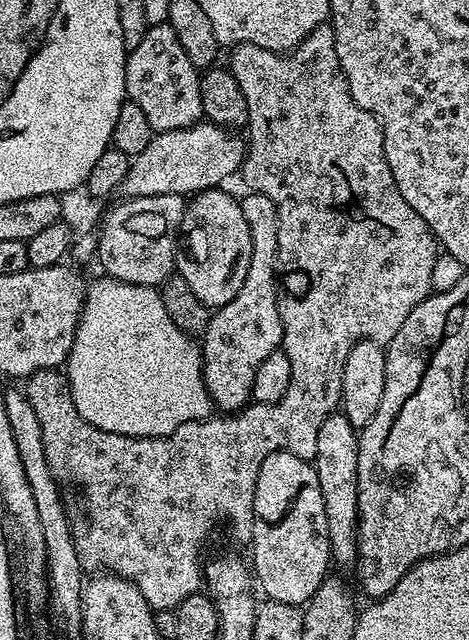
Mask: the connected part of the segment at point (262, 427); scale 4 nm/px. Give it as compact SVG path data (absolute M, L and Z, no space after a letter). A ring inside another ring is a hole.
M329 23L315 27L295 49L289 50L289 52L274 53L271 49L255 45L235 45L229 50L229 53L228 68L236 79L236 83L240 85L240 91L244 91L244 103L248 103L250 142L247 140L244 145L240 178L242 177L243 183L247 185L245 187L247 190L268 195L268 199L274 201L278 216L276 269L280 274L280 289L284 294L278 298L278 310L282 320L282 344L280 347L286 352L288 363L292 365L292 379L288 383L288 391L284 391L284 399L280 399L274 405L250 403L241 411L230 416L214 415L209 419L189 421L170 433L168 437L125 437L119 433L104 431L102 426L88 423L88 419L84 419L84 415L80 415L70 394L70 386L65 372L58 369L41 369L33 373L31 377L25 378L24 381L24 392L28 403L36 411L43 431L44 455L47 456L52 475L62 487L71 485L74 489L86 489L86 501L90 504L90 517L86 513L76 515L74 513L70 522L76 555L79 556L83 570L113 571L117 576L126 578L142 592L146 602L155 611L177 610L178 605L184 603L184 599L188 599L188 595L199 592L203 588L202 548L205 547L206 540L213 535L214 529L226 525L232 540L246 542L251 540L256 479L267 455L285 451L305 461L313 462L320 427L324 423L324 419L328 419L331 413L339 408L342 399L342 372L352 347L358 341L375 341L377 345L383 347L389 345L391 339L396 335L396 331L400 331L400 327L404 327L404 319L408 319L408 315L412 315L414 308L424 298L430 296L432 267L440 252L440 246L434 234L431 233L430 226L426 224L426 220L402 198L396 187L394 176L384 155L382 122L373 113L364 111L364 107L360 107L352 99L342 64L340 59L336 59L334 28Z

